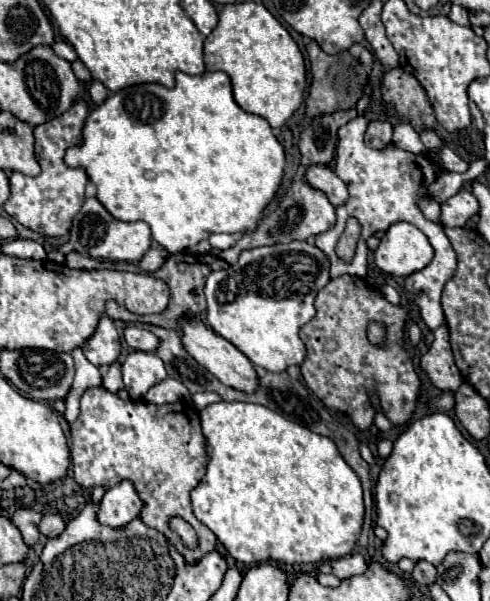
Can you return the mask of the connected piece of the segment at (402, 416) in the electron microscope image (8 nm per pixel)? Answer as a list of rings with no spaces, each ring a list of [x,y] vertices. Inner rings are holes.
[[[357,276],[331,278],[329,284],[319,290],[315,308],[317,316],[299,332],[307,346],[307,358],[301,366],[307,386],[325,406],[345,412],[359,430],[369,430],[377,414],[369,400],[371,394],[377,394],[381,410],[391,424],[401,426],[409,422],[419,402],[421,378],[405,348],[407,310],[389,304],[367,278]],[[369,322],[385,326],[385,342],[379,348],[367,338]]]

